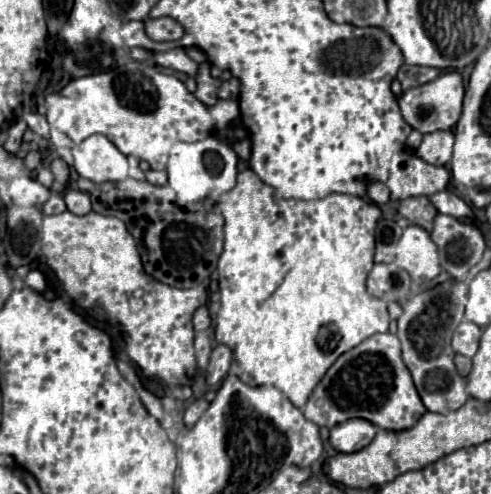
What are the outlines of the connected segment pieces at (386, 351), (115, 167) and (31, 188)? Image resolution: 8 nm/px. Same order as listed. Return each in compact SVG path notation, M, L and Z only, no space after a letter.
M373 334L359 346L341 354L339 360L327 370L325 378L313 390L309 402L303 408L307 420L317 426L333 428L349 418L363 418L381 430L407 430L411 428L427 408L423 406L411 374L401 358L401 344L395 334Z
M101 134L89 136L81 144L73 146L73 160L77 174L95 184L127 178L127 158L117 150L113 142Z
M21 174L9 182L7 194L19 206L43 206L49 200L51 190L39 184L29 174Z

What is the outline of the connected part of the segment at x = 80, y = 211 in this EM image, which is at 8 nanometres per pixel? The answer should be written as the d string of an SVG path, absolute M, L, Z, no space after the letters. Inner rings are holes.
M69 190L65 194L65 204L67 204L67 210L77 214L77 216L83 216L91 210L91 200L89 200L89 194L81 192L81 190Z

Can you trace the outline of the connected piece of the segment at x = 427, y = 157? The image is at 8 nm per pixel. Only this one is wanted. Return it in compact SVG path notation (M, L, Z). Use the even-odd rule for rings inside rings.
M431 132L423 136L421 146L415 154L433 166L445 166L451 160L453 150L453 132Z

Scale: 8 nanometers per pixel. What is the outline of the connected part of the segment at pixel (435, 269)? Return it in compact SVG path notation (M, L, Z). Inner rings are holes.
M417 226L403 230L395 262L397 266L405 268L415 282L429 282L441 272L437 246L429 238L429 234Z

